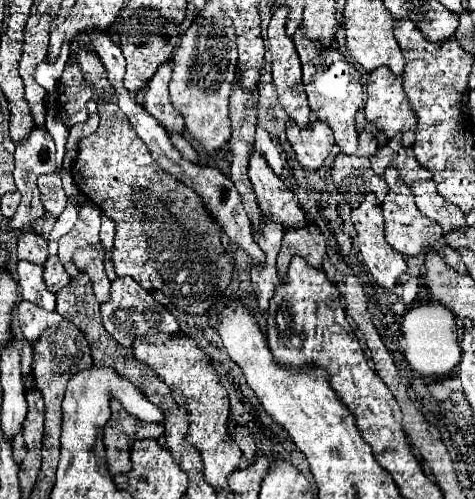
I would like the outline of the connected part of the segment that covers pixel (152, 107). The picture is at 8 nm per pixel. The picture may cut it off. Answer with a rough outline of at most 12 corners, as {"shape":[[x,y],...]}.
{"shape":[[164,63],[148,83],[144,109],[170,135],[184,119],[170,103],[172,67]]}

